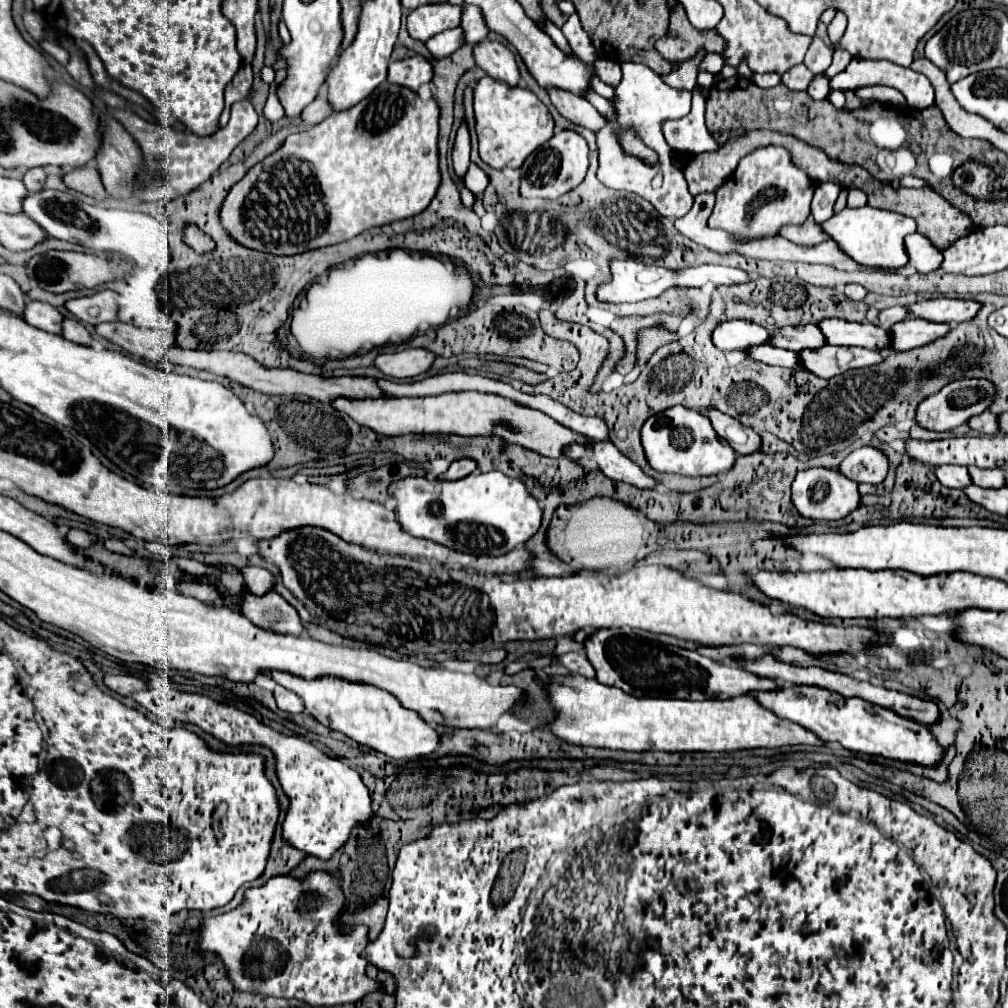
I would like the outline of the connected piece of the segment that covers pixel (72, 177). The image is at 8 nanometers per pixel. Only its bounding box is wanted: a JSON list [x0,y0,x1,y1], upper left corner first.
[63,164,105,200]

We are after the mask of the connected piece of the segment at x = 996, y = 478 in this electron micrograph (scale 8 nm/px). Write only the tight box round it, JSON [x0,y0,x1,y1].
[967,466,1003,488]

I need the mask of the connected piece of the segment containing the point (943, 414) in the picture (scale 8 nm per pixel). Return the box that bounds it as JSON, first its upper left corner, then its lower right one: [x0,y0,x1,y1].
[917,378,997,432]

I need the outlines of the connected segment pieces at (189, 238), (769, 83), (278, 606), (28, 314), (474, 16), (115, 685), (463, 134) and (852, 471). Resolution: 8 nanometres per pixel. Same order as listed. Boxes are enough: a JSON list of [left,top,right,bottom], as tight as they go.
[[183,226,211,252],[752,74,779,88],[241,590,303,636],[25,300,63,334],[461,6,487,44],[103,674,145,696],[453,124,469,180],[839,446,887,484]]

